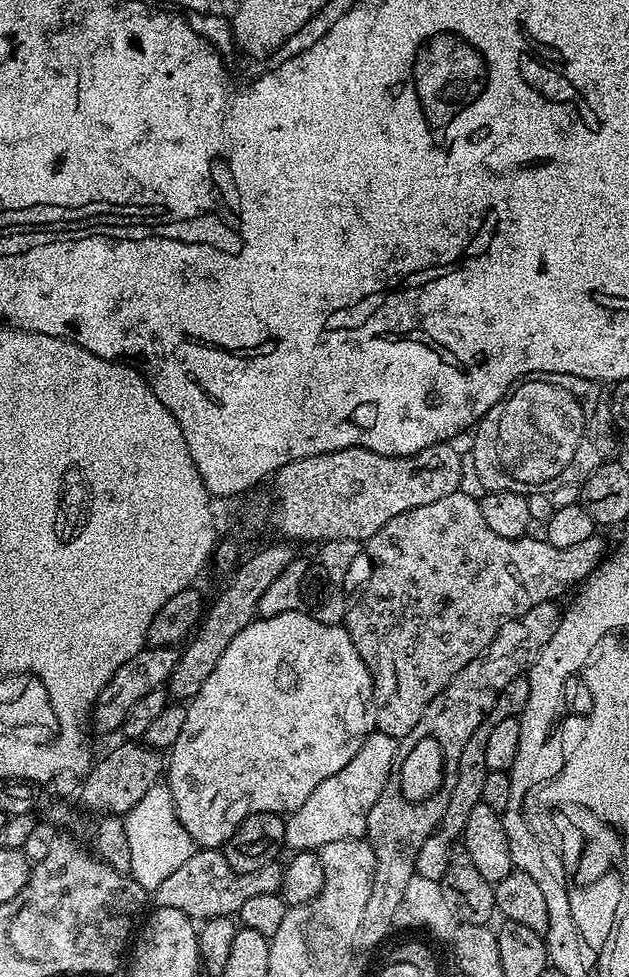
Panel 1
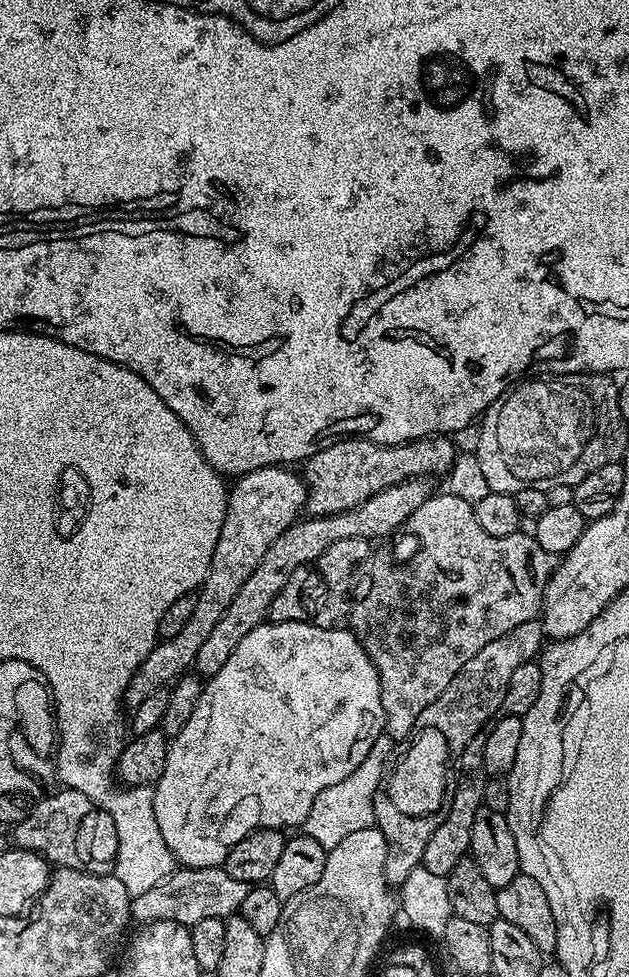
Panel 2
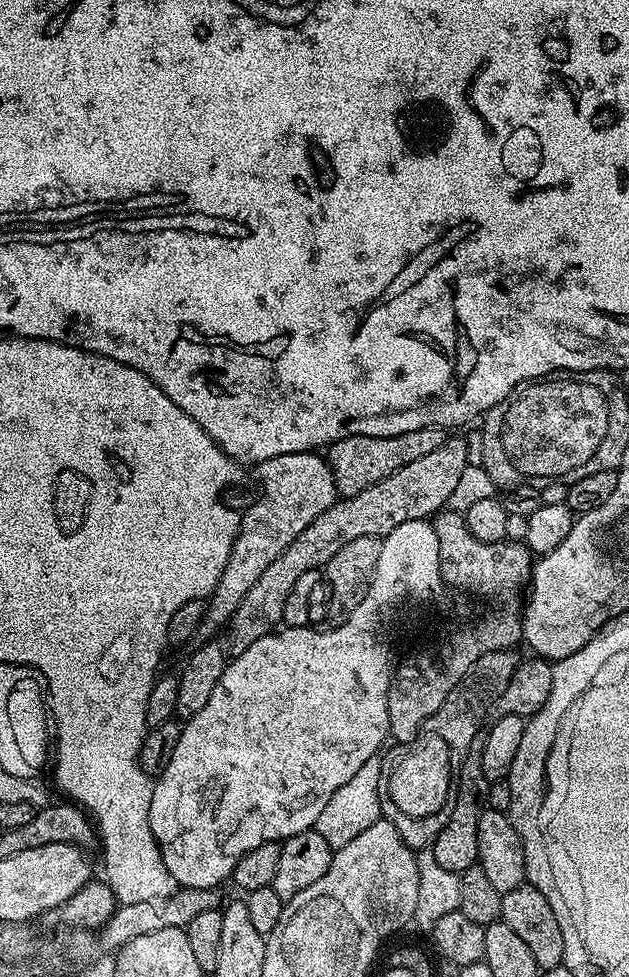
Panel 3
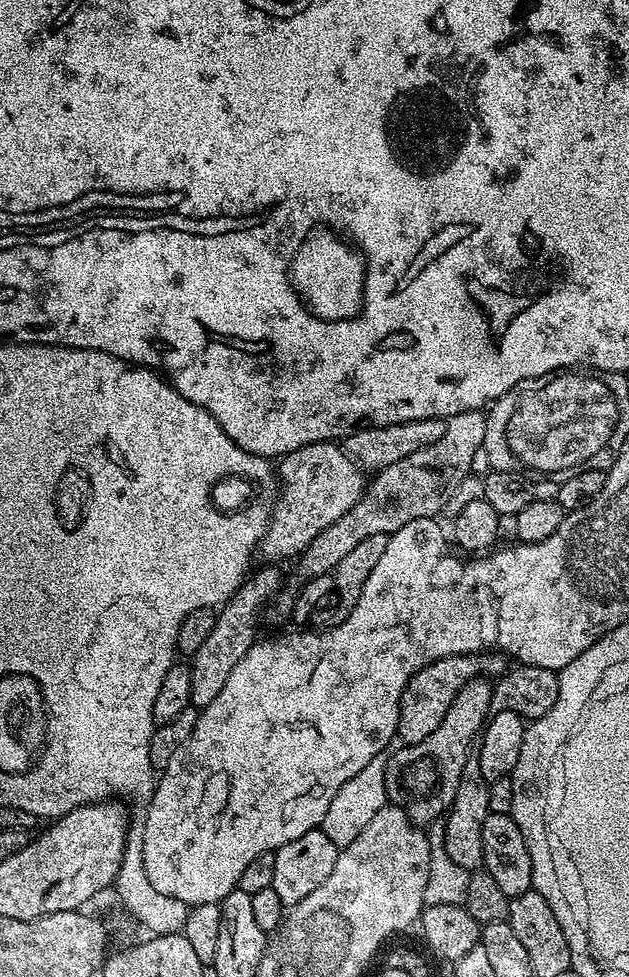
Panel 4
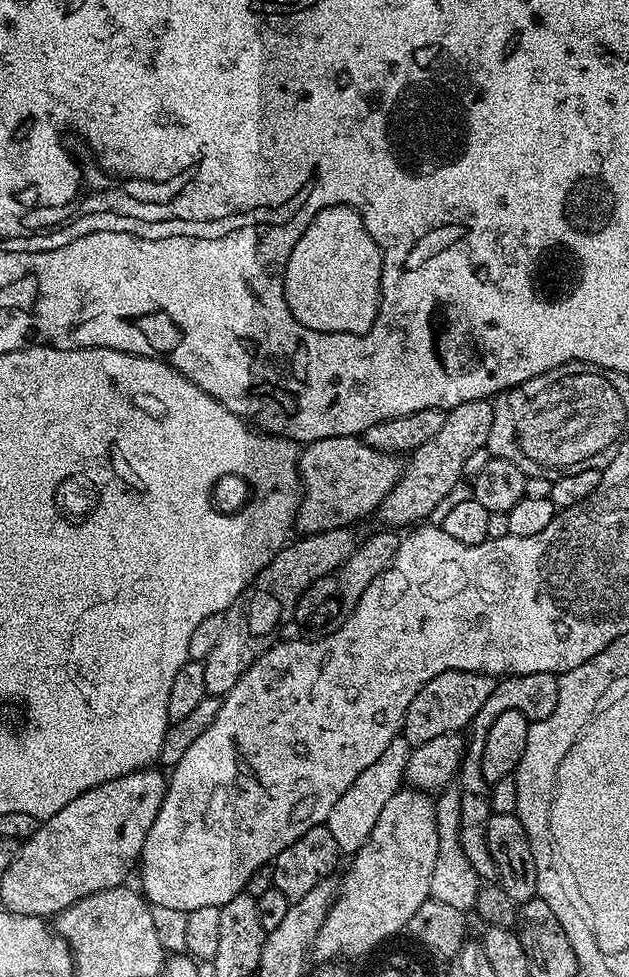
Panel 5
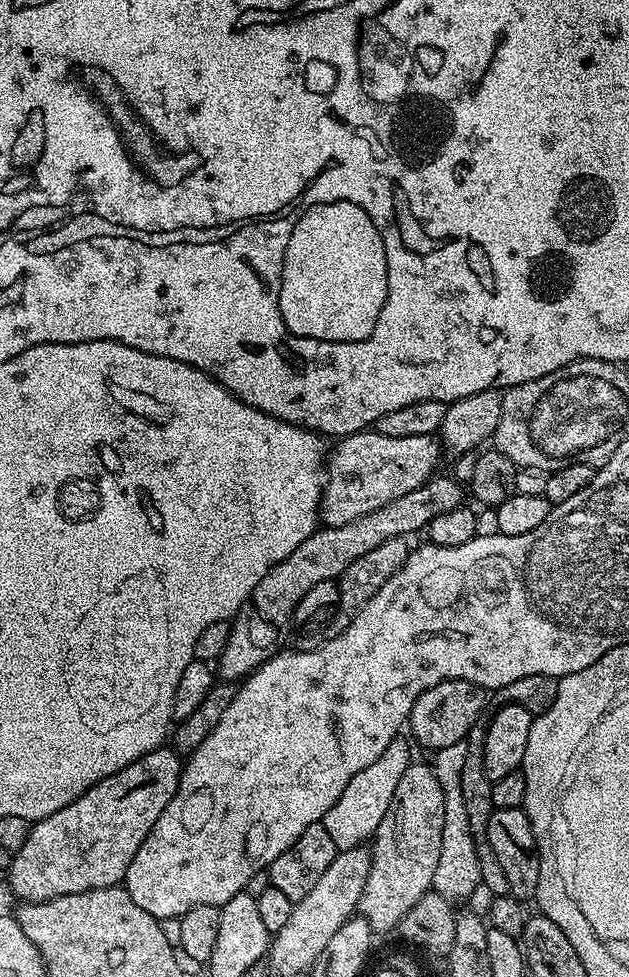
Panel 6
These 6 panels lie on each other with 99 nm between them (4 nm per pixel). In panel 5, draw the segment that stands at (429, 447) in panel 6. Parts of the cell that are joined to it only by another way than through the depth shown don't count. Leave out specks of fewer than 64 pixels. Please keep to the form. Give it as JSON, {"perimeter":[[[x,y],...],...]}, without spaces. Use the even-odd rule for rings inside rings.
{"perimeter":[[[339,436],[338,438],[322,438],[314,441],[313,444],[303,445],[300,453],[300,471],[302,473],[302,495],[300,497],[300,508],[296,512],[296,528],[301,533],[307,534],[310,532],[325,532],[326,530],[338,530],[339,528],[347,528],[355,525],[355,520],[360,520],[363,516],[368,516],[377,511],[382,502],[382,498],[386,498],[386,494],[390,494],[390,490],[394,490],[394,486],[400,481],[400,474],[402,471],[402,464],[393,453],[383,452],[374,446],[370,446],[360,436]]]}

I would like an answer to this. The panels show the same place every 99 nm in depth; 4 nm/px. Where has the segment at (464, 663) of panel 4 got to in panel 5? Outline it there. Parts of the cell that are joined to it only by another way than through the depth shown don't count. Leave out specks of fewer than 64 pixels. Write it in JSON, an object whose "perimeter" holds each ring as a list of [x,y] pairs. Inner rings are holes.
{"perimeter":[[[450,670],[430,678],[430,682],[426,682],[426,686],[422,686],[418,694],[414,694],[414,702],[410,702],[410,710],[406,710],[402,729],[405,745],[417,748],[430,742],[430,738],[442,738],[444,734],[451,732],[463,733],[471,725],[478,710],[482,710],[486,698],[494,694],[496,682],[495,676],[462,670]]]}

